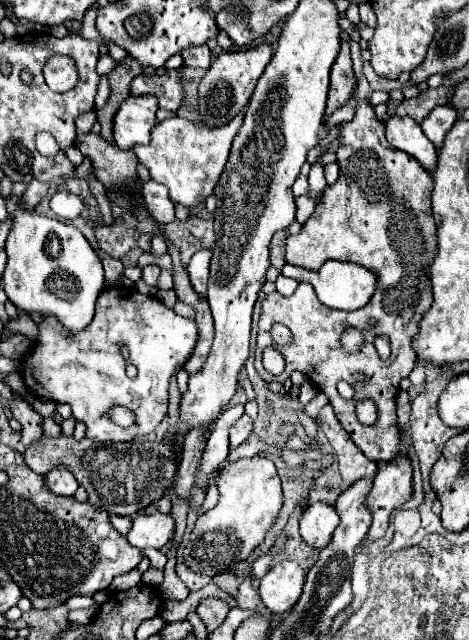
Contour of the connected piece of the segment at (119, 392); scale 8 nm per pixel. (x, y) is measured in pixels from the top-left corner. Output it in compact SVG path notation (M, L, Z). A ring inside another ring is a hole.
M107 286L99 294L95 316L87 328L79 332L67 332L55 316L43 316L43 320L37 324L39 338L33 348L33 352L23 360L23 364L17 366L17 372L23 376L25 386L41 396L49 398L57 404L69 404L73 408L73 418L77 422L83 422L87 426L85 436L97 442L131 442L139 436L151 434L161 420L167 416L167 386L177 370L177 366L183 366L185 360L191 356L195 344L197 344L197 326L195 320L189 320L185 316L175 314L171 308L167 308L163 302L159 302L155 296L145 296L137 292L135 288L123 288L123 286ZM121 344L127 346L129 358L121 354ZM127 362L137 366L137 376L129 378L125 374ZM113 406L125 406L133 410L135 424L129 428L115 426L109 420L109 408Z

